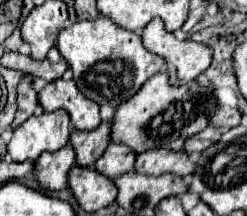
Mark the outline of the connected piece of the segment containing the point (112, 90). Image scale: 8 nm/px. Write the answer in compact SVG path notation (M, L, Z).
M98 17L94 21L76 21L74 25L62 29L56 41L56 49L74 71L78 89L98 105L108 103L118 107L136 95L144 81L164 69L164 59L146 51L142 39L136 33L118 27L106 17Z

